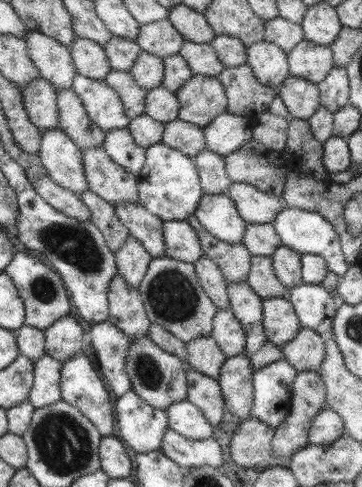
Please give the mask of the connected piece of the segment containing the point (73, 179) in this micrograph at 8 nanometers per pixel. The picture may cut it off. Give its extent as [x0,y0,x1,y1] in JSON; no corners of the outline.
[39,127,89,194]

